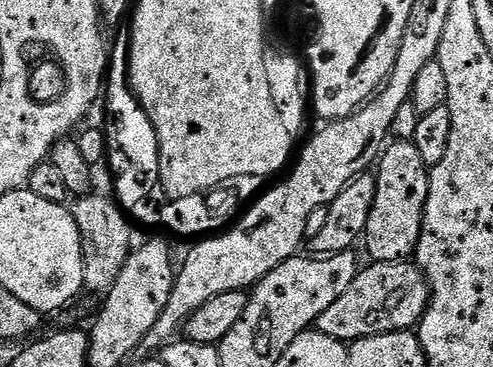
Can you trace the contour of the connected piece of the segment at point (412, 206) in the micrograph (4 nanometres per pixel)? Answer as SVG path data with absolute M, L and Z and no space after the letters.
M398 139L390 142L382 150L376 164L375 174L375 201L371 205L371 217L367 217L367 229L363 236L365 251L368 257L375 263L404 263L414 258L419 233L423 229L423 213L427 209L427 197L429 196L429 172L430 168L419 157L419 149L408 139Z

